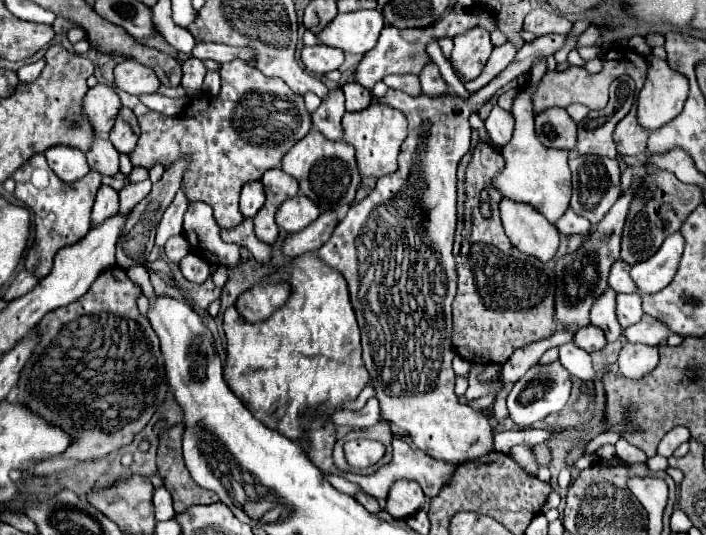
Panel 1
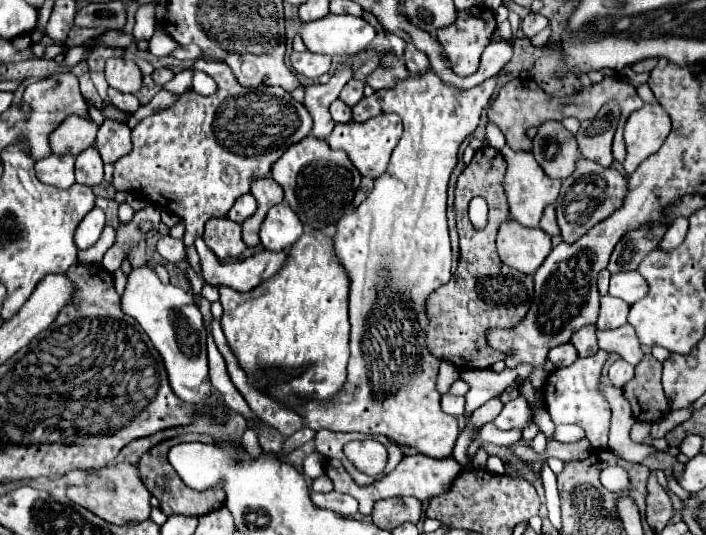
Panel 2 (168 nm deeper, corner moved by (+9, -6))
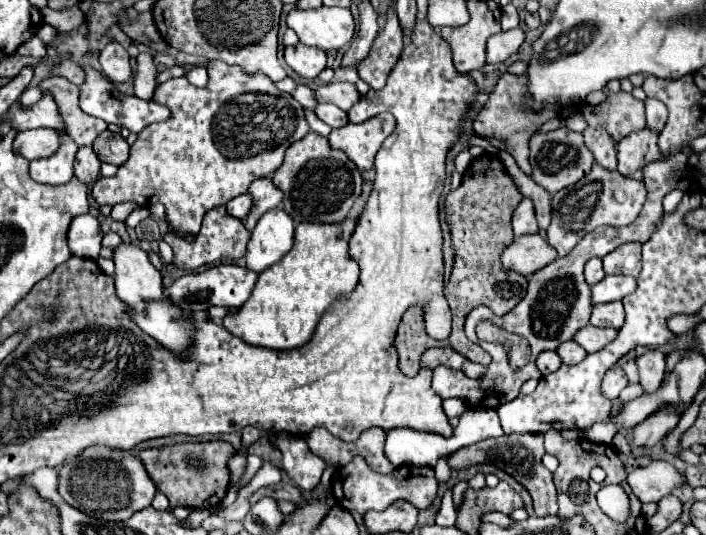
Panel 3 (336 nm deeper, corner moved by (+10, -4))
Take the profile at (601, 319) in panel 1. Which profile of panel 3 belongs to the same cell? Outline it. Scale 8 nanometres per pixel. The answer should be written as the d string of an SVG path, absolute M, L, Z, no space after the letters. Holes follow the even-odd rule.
M569 340L569 342L561 344L561 346L557 348L557 354L561 356L563 364L579 364L579 362L585 360L585 356L587 356L585 348L581 348L575 340Z

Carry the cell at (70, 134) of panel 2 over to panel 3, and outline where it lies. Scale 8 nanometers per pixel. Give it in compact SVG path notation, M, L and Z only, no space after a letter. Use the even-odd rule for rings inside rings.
M35 128L19 132L13 150L17 154L23 154L27 160L37 158L49 158L57 148L61 146L61 132L53 132L53 128Z

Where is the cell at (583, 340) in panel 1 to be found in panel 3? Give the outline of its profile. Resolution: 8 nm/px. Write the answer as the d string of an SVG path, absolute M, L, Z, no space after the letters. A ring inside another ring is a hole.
M547 350L547 352L541 352L541 354L537 356L537 368L541 370L543 376L559 370L559 366L561 366L561 358L557 356L555 350Z

